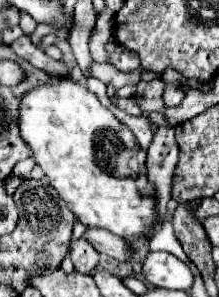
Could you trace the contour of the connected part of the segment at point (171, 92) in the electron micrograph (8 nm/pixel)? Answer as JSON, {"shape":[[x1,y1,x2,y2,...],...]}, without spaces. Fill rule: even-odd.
{"shape":[[165,85,165,93,163,93,163,101,167,107,177,107,183,101,183,89,179,85]]}

